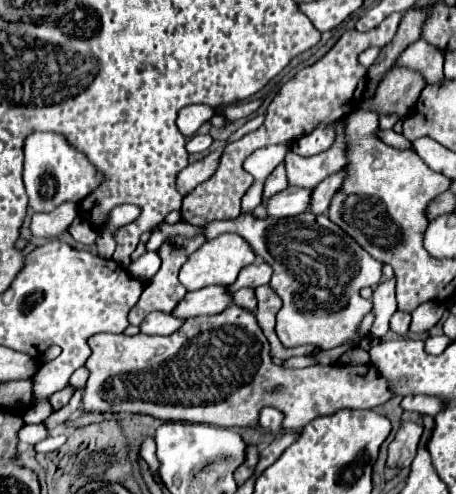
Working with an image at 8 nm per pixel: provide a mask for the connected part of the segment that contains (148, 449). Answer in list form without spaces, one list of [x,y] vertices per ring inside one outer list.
[[[144,436],[144,440],[142,440],[142,454],[140,456],[148,462],[152,472],[158,472],[158,460],[156,460],[156,454],[154,454],[154,446],[156,446],[154,438],[152,436]]]

